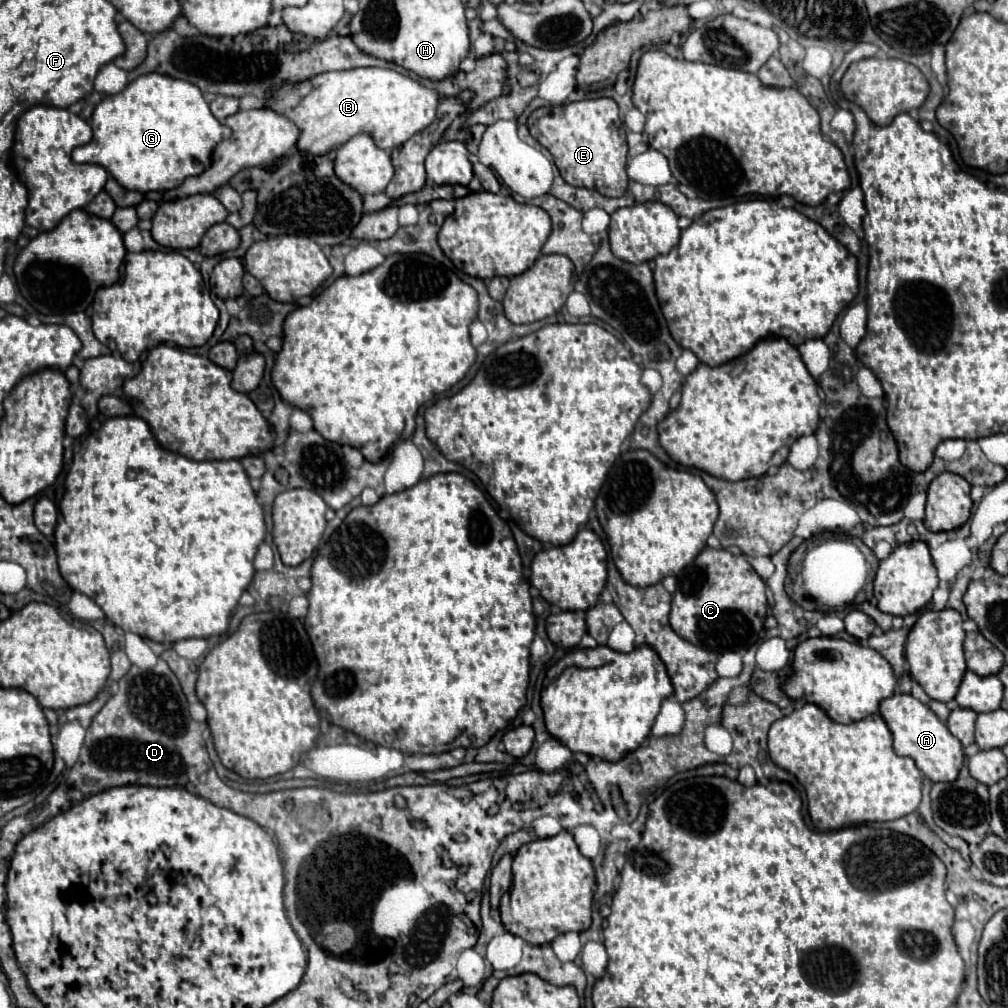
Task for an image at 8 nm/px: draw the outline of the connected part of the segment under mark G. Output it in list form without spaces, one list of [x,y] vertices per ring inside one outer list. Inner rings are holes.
[[[146,73],[136,77],[122,93],[102,99],[94,113],[90,127],[94,137],[88,145],[76,147],[72,159],[76,163],[96,163],[102,165],[112,177],[126,189],[134,191],[170,191],[184,183],[188,177],[202,175],[212,165],[212,155],[216,145],[224,139],[226,127],[212,115],[202,91],[184,79],[174,79],[162,73]]]

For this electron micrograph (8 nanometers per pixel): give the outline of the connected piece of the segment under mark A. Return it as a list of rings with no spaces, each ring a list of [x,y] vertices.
[[[894,693],[892,697],[884,699],[880,703],[880,711],[882,719],[886,721],[888,729],[892,731],[894,737],[894,751],[896,755],[902,757],[912,757],[916,767],[932,781],[952,781],[956,779],[962,763],[964,763],[964,751],[960,741],[948,731],[948,727],[932,713],[932,709],[914,699],[912,695],[906,693]]]

